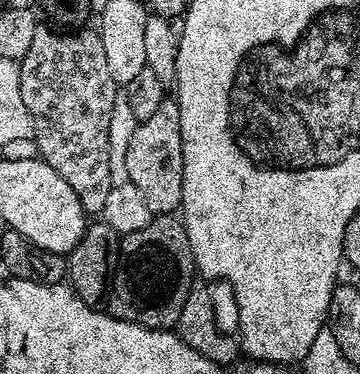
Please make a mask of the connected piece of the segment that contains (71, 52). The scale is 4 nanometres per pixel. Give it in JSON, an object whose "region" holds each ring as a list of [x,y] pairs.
{"region":[[[38,28],[34,32],[34,40],[30,40],[30,49],[24,58],[19,59],[18,65],[22,104],[26,104],[26,112],[32,117],[32,132],[39,157],[50,164],[50,168],[54,168],[54,172],[58,172],[58,176],[70,184],[70,188],[74,188],[74,196],[78,196],[85,215],[96,216],[103,211],[106,196],[114,185],[108,167],[108,145],[110,116],[114,112],[118,87],[110,76],[110,68],[106,68],[106,51],[102,49],[99,33],[95,29],[84,29],[56,32],[60,34],[47,38],[44,30]]]}

